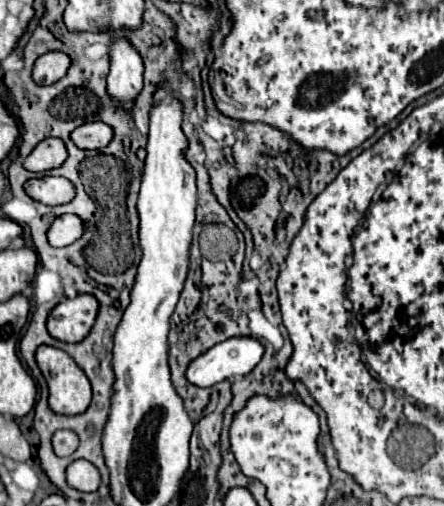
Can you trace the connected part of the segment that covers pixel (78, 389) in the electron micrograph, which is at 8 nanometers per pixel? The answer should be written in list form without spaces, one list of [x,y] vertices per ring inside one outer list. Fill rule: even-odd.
[[[41,345],[37,365],[49,385],[49,407],[59,415],[83,413],[91,403],[91,385],[81,367],[61,349]]]

